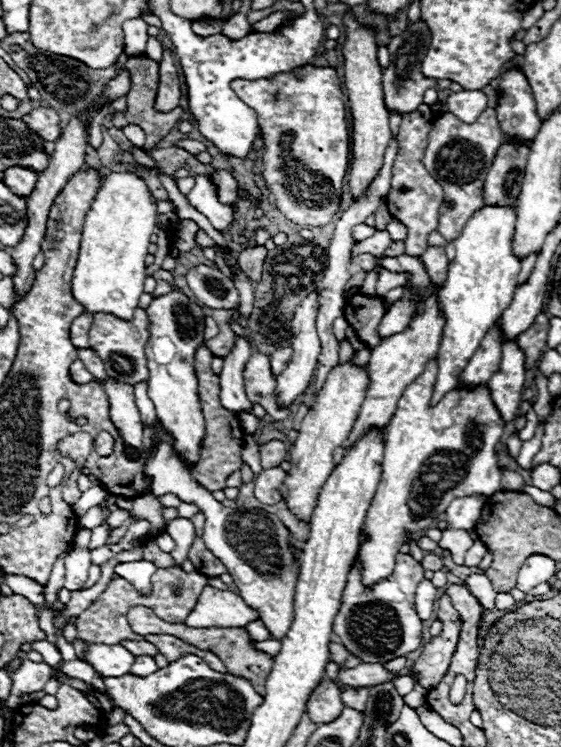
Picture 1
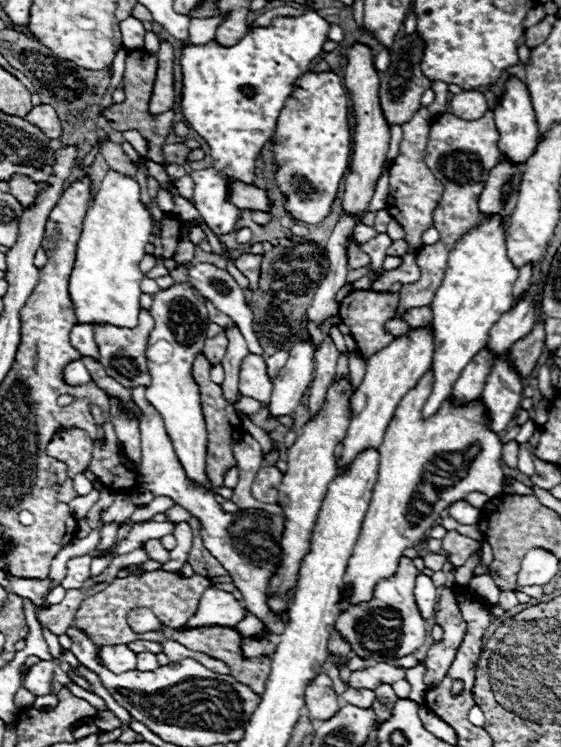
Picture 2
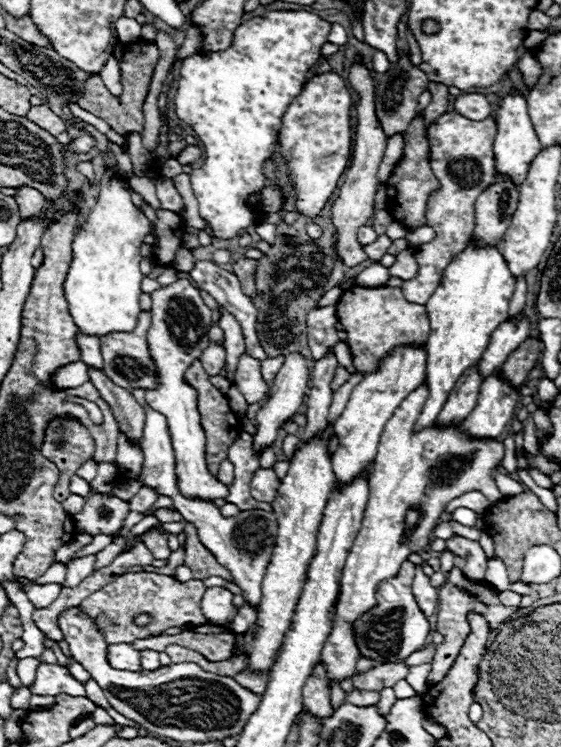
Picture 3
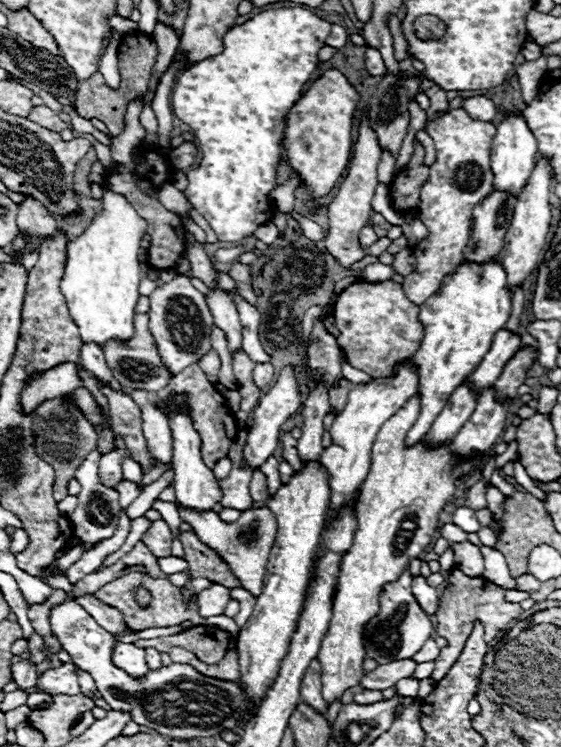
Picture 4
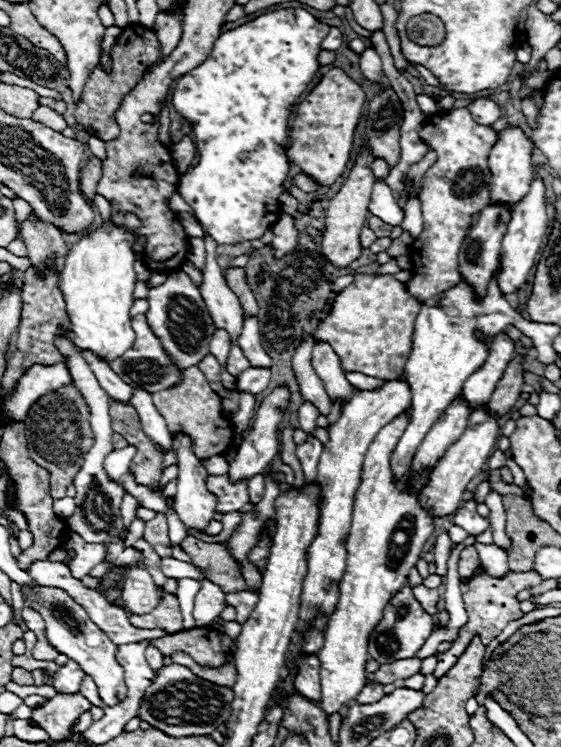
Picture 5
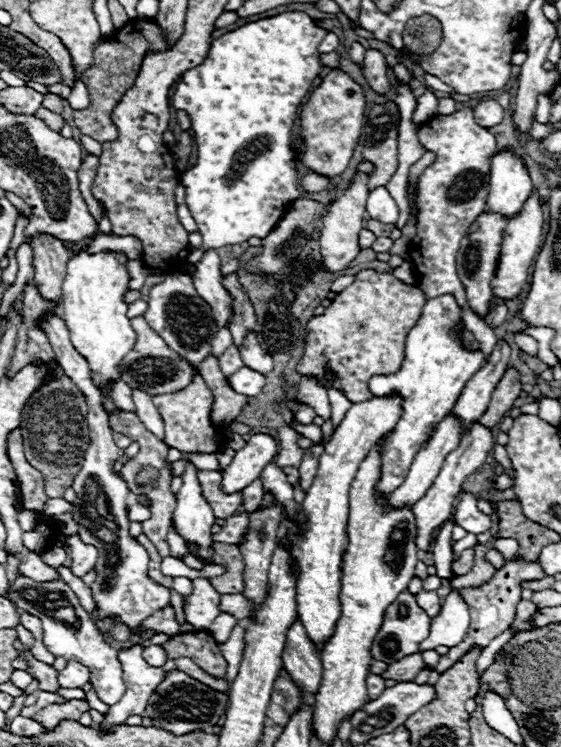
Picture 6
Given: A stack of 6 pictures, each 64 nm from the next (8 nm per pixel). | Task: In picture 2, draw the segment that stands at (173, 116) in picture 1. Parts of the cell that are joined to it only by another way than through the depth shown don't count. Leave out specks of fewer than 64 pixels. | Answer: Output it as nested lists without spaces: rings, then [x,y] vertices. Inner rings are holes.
[[[132,50],[128,52],[126,56],[126,72],[124,72],[124,102],[120,104],[112,104],[110,108],[104,108],[102,110],[102,116],[110,122],[110,126],[118,132],[124,132],[124,130],[138,130],[146,140],[148,140],[148,156],[150,160],[162,164],[164,162],[164,156],[162,156],[162,146],[166,144],[166,136],[170,134],[172,130],[172,120],[174,120],[174,112],[164,112],[164,114],[158,114],[158,116],[150,116],[148,112],[148,100],[150,100],[150,94],[152,94],[152,88],[154,88],[154,80],[156,80],[156,68],[158,68],[158,58],[154,52],[150,50]]]

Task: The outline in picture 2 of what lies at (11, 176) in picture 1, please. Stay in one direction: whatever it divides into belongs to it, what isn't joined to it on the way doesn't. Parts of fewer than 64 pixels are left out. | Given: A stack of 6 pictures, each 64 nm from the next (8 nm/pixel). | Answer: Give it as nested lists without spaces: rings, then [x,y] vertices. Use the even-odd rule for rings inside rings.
[[[14,176],[10,180],[10,194],[14,194],[14,198],[18,198],[18,202],[22,202],[22,206],[32,206],[34,204],[34,196],[38,196],[38,184],[34,184],[32,180],[28,180],[26,176]]]

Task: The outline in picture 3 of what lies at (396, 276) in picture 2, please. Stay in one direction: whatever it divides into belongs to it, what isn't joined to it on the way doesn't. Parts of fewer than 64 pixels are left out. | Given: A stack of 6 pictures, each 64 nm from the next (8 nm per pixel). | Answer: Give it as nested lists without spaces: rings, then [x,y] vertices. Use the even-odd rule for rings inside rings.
[[[406,248],[396,256],[396,262],[388,268],[390,276],[398,276],[402,280],[410,280],[416,276],[416,258],[414,258],[414,250]]]

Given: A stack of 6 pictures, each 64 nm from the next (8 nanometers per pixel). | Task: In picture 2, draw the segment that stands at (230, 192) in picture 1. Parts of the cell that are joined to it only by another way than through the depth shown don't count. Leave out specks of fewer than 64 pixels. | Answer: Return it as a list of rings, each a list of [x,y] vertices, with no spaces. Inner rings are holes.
[[[242,182],[232,184],[230,200],[234,200],[238,208],[248,208],[248,210],[268,212],[271,206],[266,190],[260,190],[260,188],[254,188],[254,186],[250,188],[250,186],[244,186]]]

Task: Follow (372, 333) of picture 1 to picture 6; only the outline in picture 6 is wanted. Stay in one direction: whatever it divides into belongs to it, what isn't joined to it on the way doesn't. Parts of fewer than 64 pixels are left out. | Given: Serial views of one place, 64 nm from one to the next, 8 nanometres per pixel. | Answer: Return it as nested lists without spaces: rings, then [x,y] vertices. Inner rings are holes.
[[[360,270],[356,280],[332,300],[324,314],[308,320],[304,352],[296,364],[296,372],[316,376],[326,390],[330,386],[342,386],[352,404],[372,398],[368,380],[376,374],[392,374],[400,368],[406,336],[420,320],[426,300],[422,290],[400,282],[394,274]],[[326,366],[334,370],[334,380],[326,380]]]

